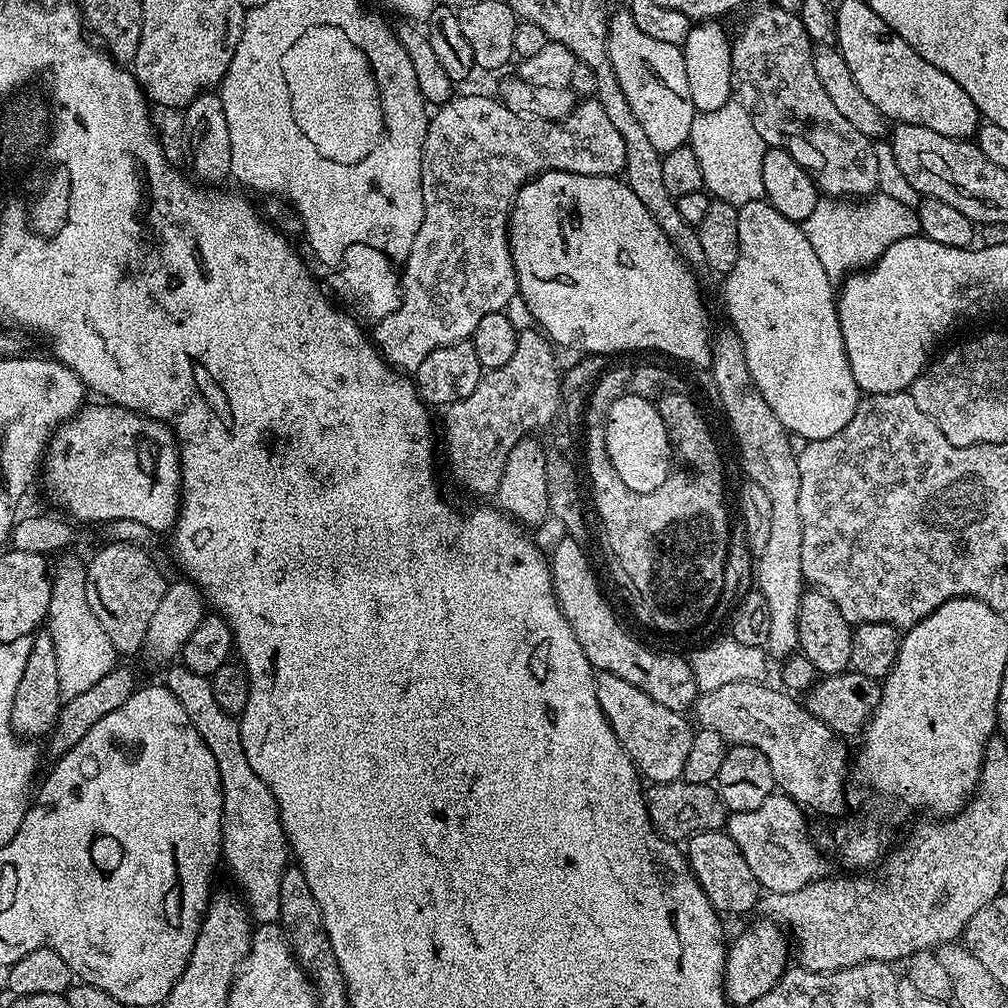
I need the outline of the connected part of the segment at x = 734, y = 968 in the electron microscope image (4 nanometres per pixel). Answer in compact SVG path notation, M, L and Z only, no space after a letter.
M760 918L757 924L750 925L733 944L731 941L726 948L724 991L729 1001L733 1005L750 1006L758 998L762 998L762 994L769 992L789 967L788 956L790 960L789 937L771 919Z

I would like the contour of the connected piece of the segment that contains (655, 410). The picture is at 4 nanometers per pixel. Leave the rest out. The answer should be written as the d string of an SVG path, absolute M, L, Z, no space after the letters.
M620 396L608 408L606 450L618 478L638 494L650 494L666 482L672 469L672 444L659 407L646 396Z

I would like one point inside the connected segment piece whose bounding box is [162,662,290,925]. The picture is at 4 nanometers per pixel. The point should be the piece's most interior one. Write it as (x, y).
(253, 845)

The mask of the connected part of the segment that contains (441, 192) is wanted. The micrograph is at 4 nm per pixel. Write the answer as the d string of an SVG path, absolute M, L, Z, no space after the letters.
M453 95L451 100L439 105L431 113L427 123L428 129L424 135L422 146L422 202L424 203L424 217L422 226L418 226L418 234L414 238L414 246L410 250L407 260L402 264L400 276L400 305L394 314L375 321L373 332L370 332L379 353L392 365L393 368L404 374L415 373L418 366L422 366L422 358L430 354L434 349L444 344L458 344L467 341L474 334L474 326L486 314L491 312L503 312L508 303L518 295L516 286L516 271L512 261L512 247L508 245L508 217L512 214L512 201L516 199L522 185L528 183L534 176L545 174L567 174L569 176L615 176L619 177L624 171L626 162L626 142L622 142L622 134L606 118L600 101L595 98L584 98L577 103L576 111L567 116L565 120L534 120L519 112L512 112L501 104L499 99L488 96L459 96Z

